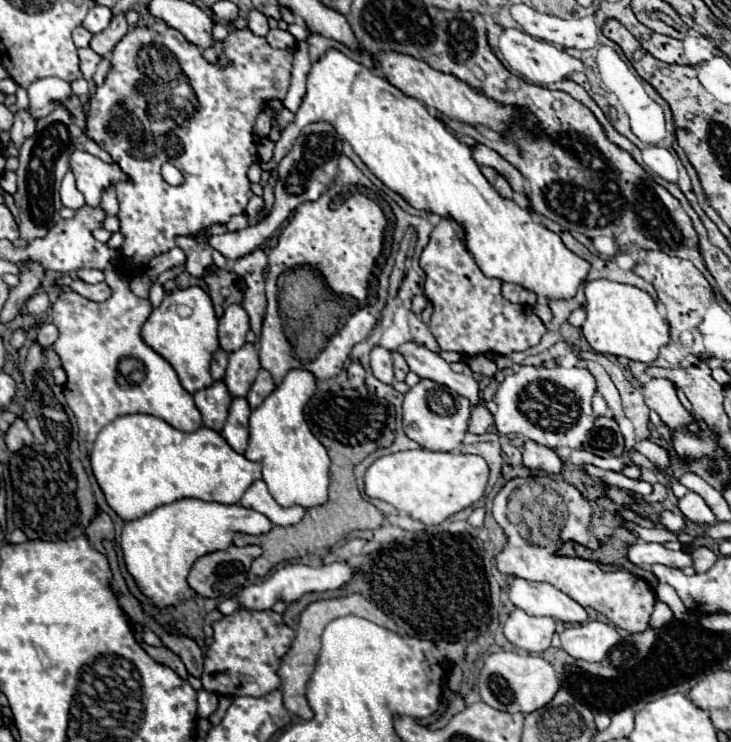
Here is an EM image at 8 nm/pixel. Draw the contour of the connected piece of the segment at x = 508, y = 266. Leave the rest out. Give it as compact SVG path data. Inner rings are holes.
M329 49L311 65L307 95L295 121L275 143L271 161L260 161L263 171L276 169L289 153L299 131L313 121L329 121L347 139L369 171L399 193L411 207L453 219L465 231L465 247L487 277L517 283L547 299L571 299L585 281L589 263L571 253L559 235L535 223L527 209L501 197L479 171L471 147L461 143L427 107L403 95L385 77L361 63Z

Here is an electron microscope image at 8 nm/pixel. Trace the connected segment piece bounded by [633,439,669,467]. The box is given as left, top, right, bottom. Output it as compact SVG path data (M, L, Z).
M647 439L645 441L637 441L633 445L633 451L645 455L655 467L667 467L669 465L669 453L665 449L661 449L659 445L647 441Z

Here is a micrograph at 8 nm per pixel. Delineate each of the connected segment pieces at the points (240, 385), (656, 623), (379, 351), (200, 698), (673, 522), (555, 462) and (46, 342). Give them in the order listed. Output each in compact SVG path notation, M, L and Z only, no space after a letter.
M245 343L239 351L233 351L229 355L229 365L223 377L223 383L227 385L231 397L245 397L251 389L257 373L259 373L259 357L257 349L251 343Z
M657 601L657 603L655 603L655 611L653 611L653 615L651 615L651 621L649 621L649 627L651 627L651 629L661 629L661 627L667 625L667 621L671 621L671 619L673 619L671 609L669 609L665 603Z
M373 347L371 351L371 371L373 375L383 381L383 383L393 383L393 361L391 361L391 353L385 347Z
M203 689L203 691L197 693L197 705L199 705L199 707L197 707L199 717L207 719L207 717L215 711L215 707L217 707L217 695Z
M663 511L663 513L659 515L659 523L665 525L669 531L675 531L675 533L683 531L683 517L681 517L681 515L675 515L675 513L671 513L671 511Z
M531 439L523 443L523 465L527 469L541 469L547 473L561 473L563 461L557 457L557 453L545 445L539 445Z
M43 323L43 325L39 327L39 331L37 331L37 341L39 341L43 347L53 345L53 343L57 341L57 337L59 337L59 329L55 329L53 323Z

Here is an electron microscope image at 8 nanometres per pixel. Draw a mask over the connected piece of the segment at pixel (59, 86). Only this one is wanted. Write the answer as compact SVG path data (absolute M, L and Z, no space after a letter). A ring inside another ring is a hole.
M45 77L45 79L35 81L27 89L27 93L29 93L31 107L35 109L31 113L33 113L33 117L39 119L39 117L45 117L51 113L51 111L45 111L51 105L51 101L65 101L71 95L71 87L67 81L63 81L59 77Z

